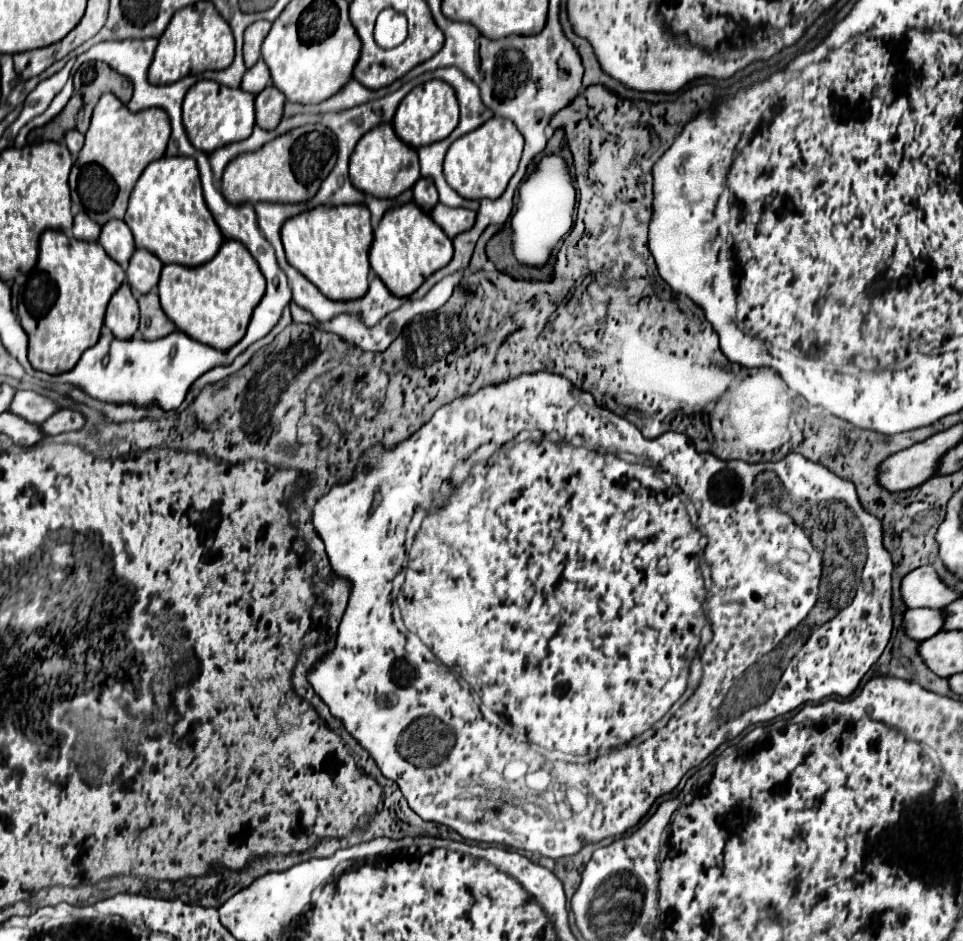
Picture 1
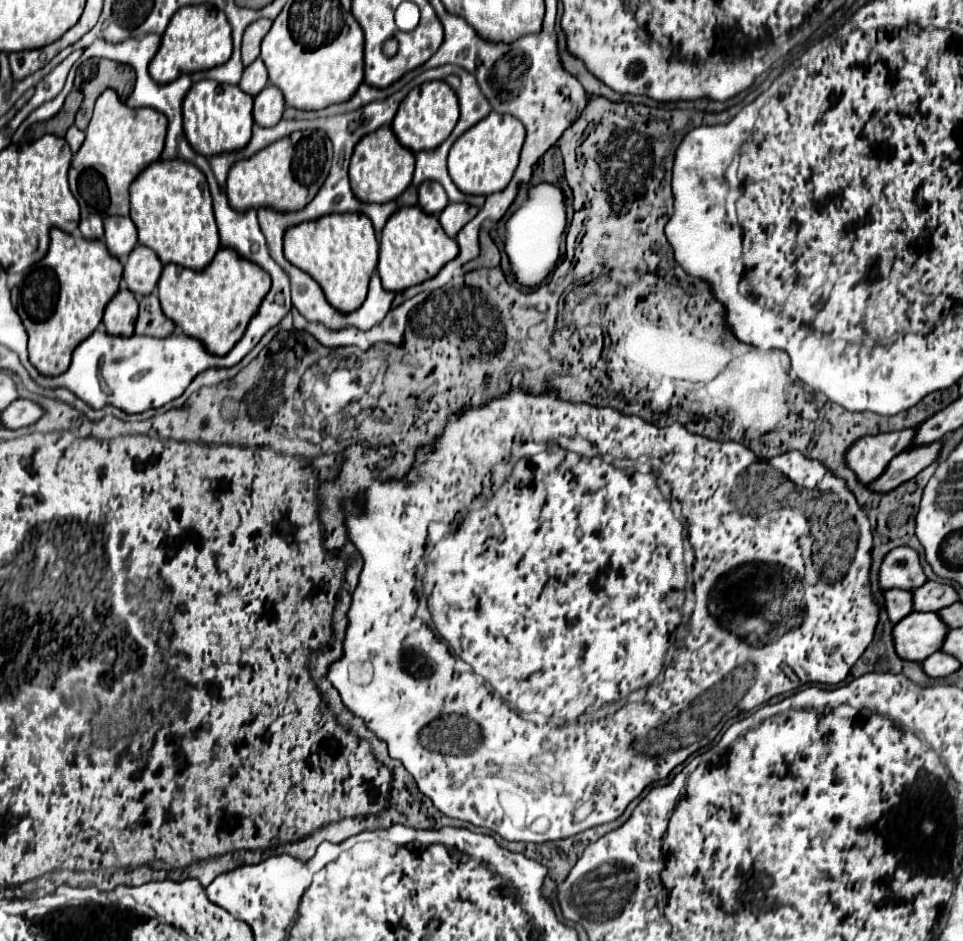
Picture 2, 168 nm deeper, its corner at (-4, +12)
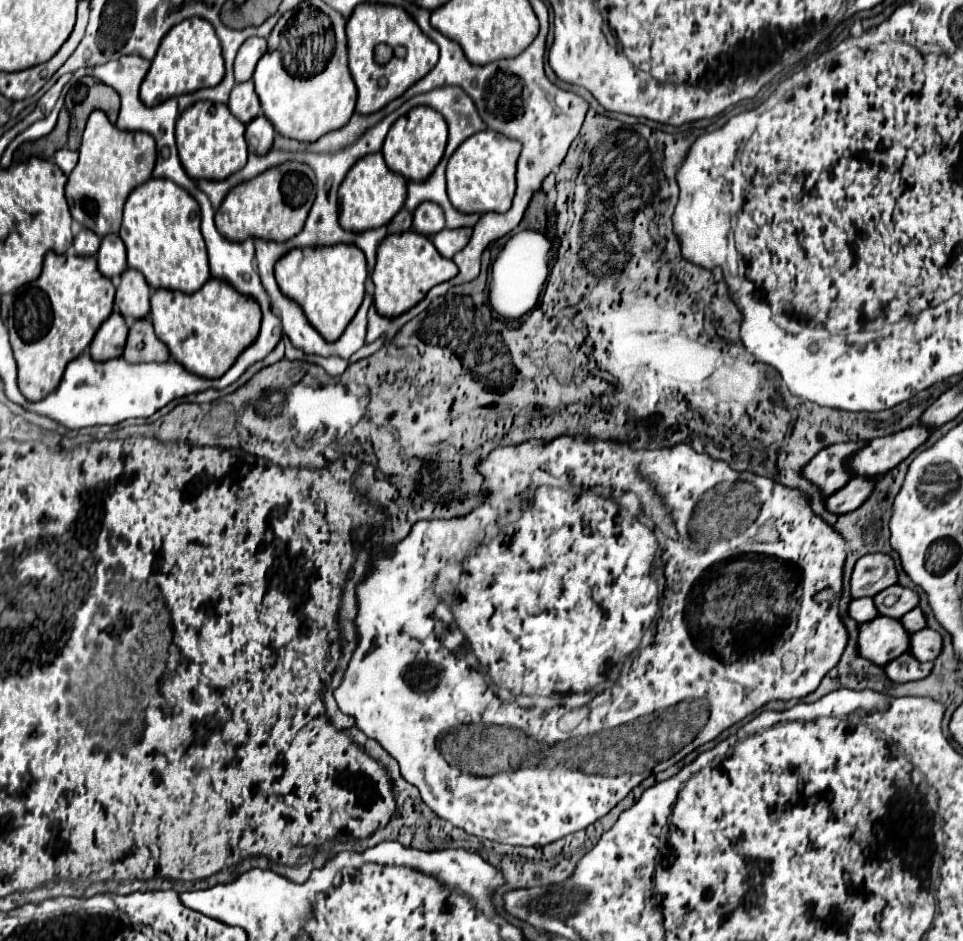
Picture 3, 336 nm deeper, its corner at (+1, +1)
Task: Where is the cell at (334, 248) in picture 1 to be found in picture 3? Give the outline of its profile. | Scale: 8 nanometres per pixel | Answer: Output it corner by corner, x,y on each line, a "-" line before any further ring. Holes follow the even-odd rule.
337,243
331,247
305,247
289,251
275,263
275,279
281,291
301,305
311,325
327,341
335,341
351,323
363,301
367,261
359,247
349,243

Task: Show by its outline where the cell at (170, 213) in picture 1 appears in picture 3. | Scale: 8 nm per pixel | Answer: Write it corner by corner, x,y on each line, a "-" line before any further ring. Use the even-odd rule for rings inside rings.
149,179
147,183
139,185
127,199
125,211
123,211
123,225
119,237
123,239
127,247
127,263
131,269
137,269
145,275
151,289
173,289
183,293
195,293
203,287
203,283
211,277
209,263
207,263
207,251
205,251
205,239
199,231
199,203
187,195
177,183
171,183
169,179

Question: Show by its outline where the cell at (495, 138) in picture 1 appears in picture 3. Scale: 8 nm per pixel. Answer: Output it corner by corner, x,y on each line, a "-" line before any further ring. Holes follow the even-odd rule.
485,129
463,141
447,163
447,195
451,205
461,213
505,213
515,193
515,167
521,143
497,131

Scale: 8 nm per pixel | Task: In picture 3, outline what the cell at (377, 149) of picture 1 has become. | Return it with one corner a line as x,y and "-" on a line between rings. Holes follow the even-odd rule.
381,153
361,157
345,175
339,187
339,223
347,231
367,231
387,225
403,207
407,195
405,177
391,173

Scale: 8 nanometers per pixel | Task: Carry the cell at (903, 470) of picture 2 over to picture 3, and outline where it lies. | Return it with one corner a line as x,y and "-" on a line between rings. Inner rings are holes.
851,479
841,491
827,497
827,509
841,515
859,509
867,495
871,495
871,487
875,487
875,479

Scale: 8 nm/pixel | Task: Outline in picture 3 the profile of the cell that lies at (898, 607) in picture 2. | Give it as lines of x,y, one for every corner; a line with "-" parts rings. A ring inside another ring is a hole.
863,597
863,599
853,599
851,601
849,615
859,623
869,623
871,619
879,617
879,611
875,611
875,603
873,603
871,597

